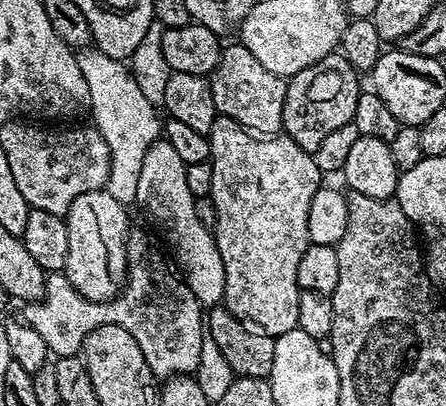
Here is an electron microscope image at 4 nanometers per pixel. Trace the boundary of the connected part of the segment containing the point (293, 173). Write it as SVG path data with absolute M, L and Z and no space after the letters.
M219 115L212 121L212 129L208 136L210 141L210 168L212 169L212 189L208 198L216 205L216 225L212 228L212 234L214 236L215 245L219 247L220 258L224 265L224 305L233 313L237 319L245 321L247 324L253 325L259 332L267 335L279 336L289 331L295 330L298 326L298 318L300 317L300 288L296 281L296 269L300 269L300 257L304 257L304 253L310 247L310 238L308 237L308 209L312 206L312 197L316 197L316 189L323 186L324 183L324 172L316 165L313 154L304 149L300 149L300 145L296 145L296 141L287 139L285 137L259 137L249 131L246 128L240 126L236 121L232 121L232 117L224 117Z

